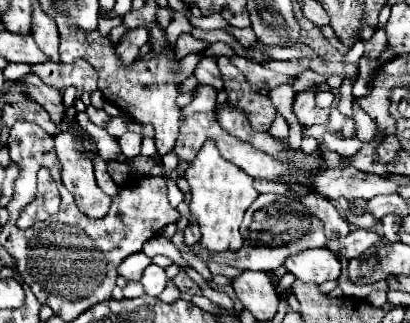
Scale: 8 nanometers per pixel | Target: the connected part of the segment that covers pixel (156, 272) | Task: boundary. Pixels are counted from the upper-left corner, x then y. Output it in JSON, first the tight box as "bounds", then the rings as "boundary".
{"bounds":[139,264,167,296],"boundary":[[[151,264],[147,266],[143,278],[139,280],[145,288],[145,294],[149,296],[159,296],[163,290],[165,290],[165,284],[167,284],[167,276],[165,276],[165,270],[159,268],[157,264]]]}

